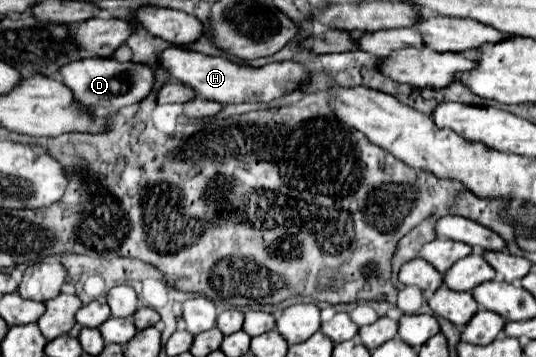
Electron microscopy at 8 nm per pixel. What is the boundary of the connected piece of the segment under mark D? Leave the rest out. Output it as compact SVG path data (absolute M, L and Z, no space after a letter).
M89 57L83 61L75 61L75 63L65 65L59 73L63 75L65 85L73 91L75 99L81 101L83 105L87 105L91 109L91 113L99 119L119 111L125 105L143 101L151 93L153 83L155 83L155 71L149 65L133 63L133 61L119 63L113 57L105 57L105 59Z

